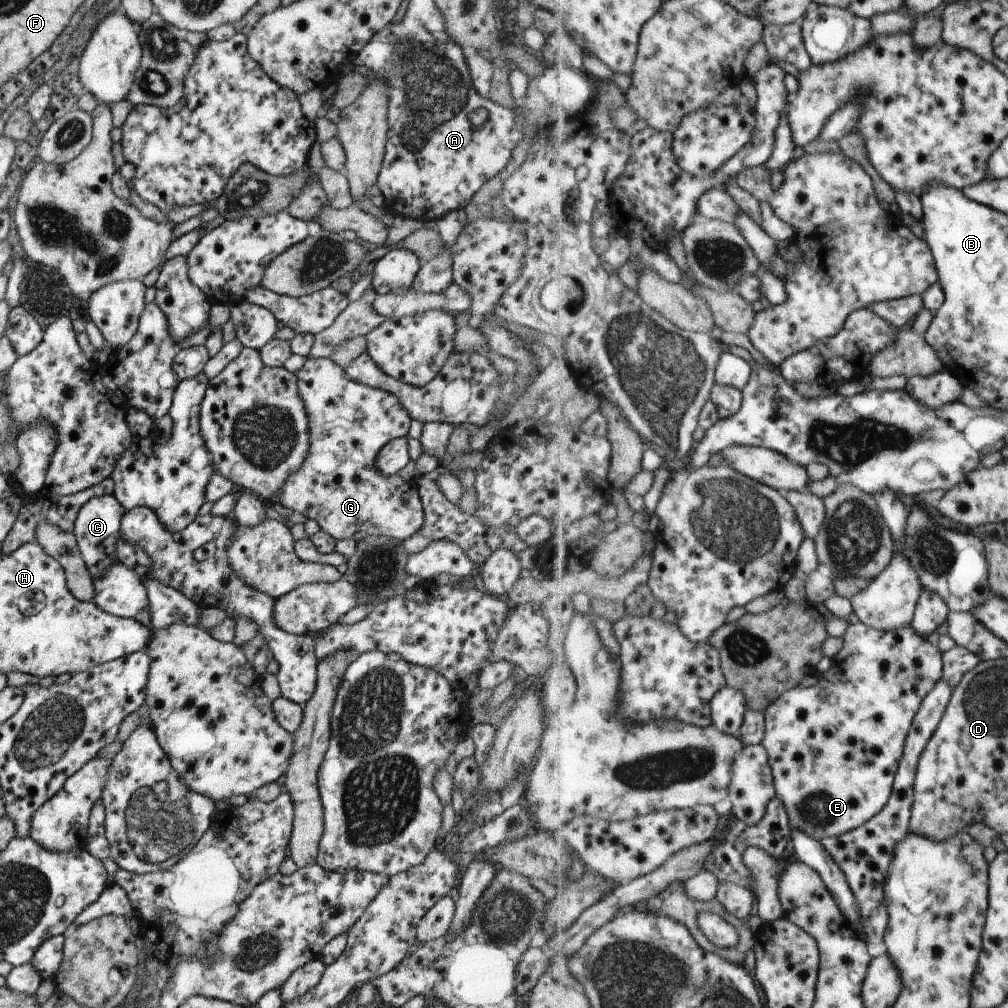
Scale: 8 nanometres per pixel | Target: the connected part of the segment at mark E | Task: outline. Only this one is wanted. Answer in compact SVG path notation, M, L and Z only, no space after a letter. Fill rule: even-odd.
M859 621L855 625L849 626L843 637L844 645L841 652L831 659L830 668L819 676L819 681L816 685L807 688L799 685L791 689L773 702L764 712L766 716L766 731L762 745L770 754L770 763L774 768L778 797L786 804L790 825L793 829L804 830L807 834L820 841L825 837L838 837L842 834L850 833L861 825L865 825L866 822L869 822L885 808L894 793L894 782L898 774L899 765L902 762L907 737L914 726L915 717L919 709L922 708L922 702L926 696L942 680L944 671L941 650L937 646L933 646L931 642L928 642L912 626L903 627L898 631L884 631Z

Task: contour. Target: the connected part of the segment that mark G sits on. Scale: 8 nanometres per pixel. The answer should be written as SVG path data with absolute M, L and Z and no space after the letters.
M307 357L303 366L296 372L295 376L298 393L302 398L302 403L307 413L308 429L310 430L310 445L302 465L293 474L287 477L282 489L276 495L277 498L274 498L276 505L284 506L285 508L289 508L289 510L295 510L295 512L301 512L301 514L305 515L308 519L311 518L315 520L320 530L332 536L335 541L343 538L351 538L351 540L357 542L366 536L373 535L383 535L403 541L411 535L414 535L424 523L423 507L417 492L415 480L405 482L405 480L402 480L398 475L388 477L379 474L379 471L375 470L374 467L375 455L386 442L399 437L406 437L408 434L410 418L408 417L407 411L399 404L398 398L395 398L392 394L382 391L381 389L374 389L348 379L344 370L340 366L337 366L330 358L314 359Z

